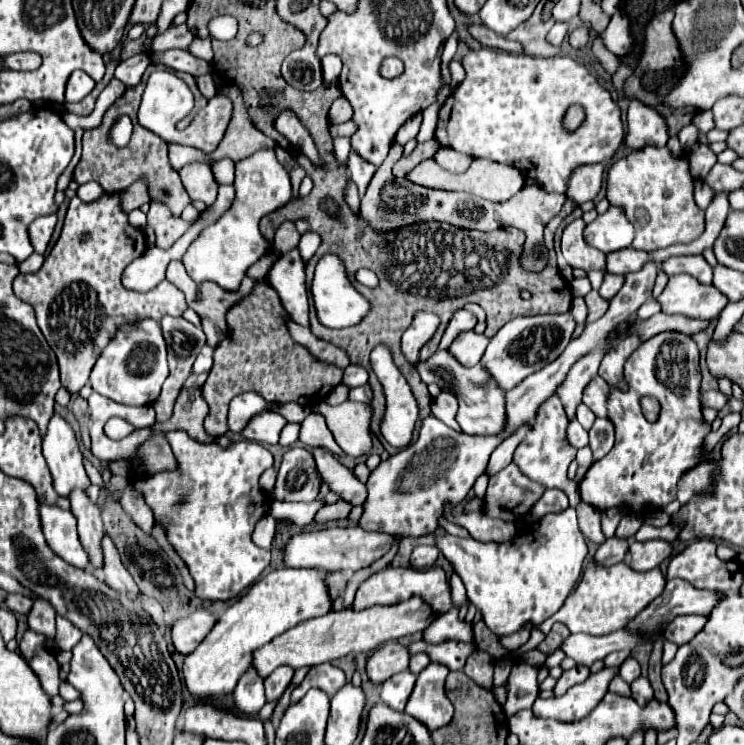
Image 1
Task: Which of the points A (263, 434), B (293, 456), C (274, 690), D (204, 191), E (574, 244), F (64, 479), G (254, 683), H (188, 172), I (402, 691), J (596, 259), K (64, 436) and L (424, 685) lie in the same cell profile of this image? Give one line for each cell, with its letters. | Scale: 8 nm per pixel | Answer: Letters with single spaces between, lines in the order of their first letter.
A
B
C
D H
E J
F K
G
I
L

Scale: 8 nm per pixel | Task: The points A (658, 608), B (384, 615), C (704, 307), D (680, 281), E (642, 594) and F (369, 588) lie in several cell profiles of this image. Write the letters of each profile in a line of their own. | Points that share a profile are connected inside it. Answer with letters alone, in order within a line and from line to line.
A
B
C D
E
F

